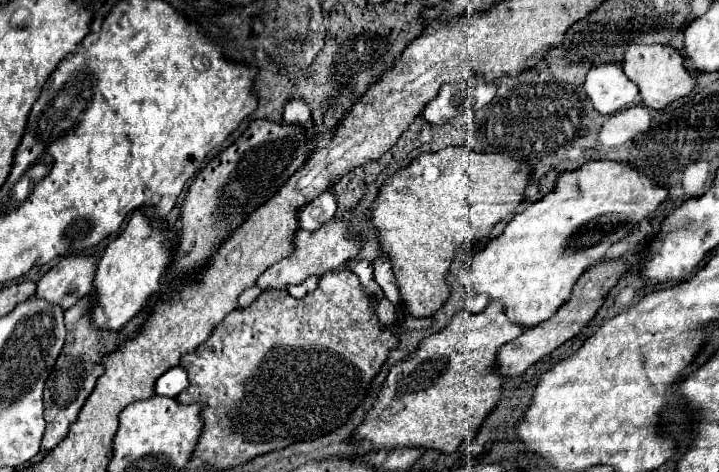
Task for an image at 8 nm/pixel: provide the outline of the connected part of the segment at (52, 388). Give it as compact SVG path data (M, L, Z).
M83 297L65 311L65 329L67 329L65 345L53 367L53 373L49 375L49 379L45 383L47 427L45 427L45 435L41 441L41 451L51 451L67 435L69 425L75 423L85 399L91 395L91 391L95 387L95 381L103 373L103 367L101 367L103 357L107 357L111 351L115 351L115 347L119 343L119 333L95 331L95 327L89 323L89 317L87 317L89 303L91 303L91 299Z

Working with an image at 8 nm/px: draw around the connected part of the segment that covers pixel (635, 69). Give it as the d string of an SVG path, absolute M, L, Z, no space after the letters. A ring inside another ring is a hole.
M629 45L621 63L625 75L639 87L643 103L651 109L663 109L669 103L685 97L693 91L695 79L685 69L683 57L669 45Z

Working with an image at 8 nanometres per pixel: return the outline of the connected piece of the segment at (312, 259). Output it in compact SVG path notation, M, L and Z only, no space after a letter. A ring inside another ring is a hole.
M331 219L325 227L321 227L315 233L309 231L295 231L295 239L293 239L293 251L289 257L281 259L279 263L275 263L273 267L269 267L259 279L257 279L257 287L261 291L273 291L273 289L287 289L289 285L299 285L303 283L307 277L311 275L319 275L323 269L337 269L341 263L345 263L347 259L353 259L353 255L359 253L359 241L357 237L351 233L351 237L347 239L347 223L345 221L335 221Z

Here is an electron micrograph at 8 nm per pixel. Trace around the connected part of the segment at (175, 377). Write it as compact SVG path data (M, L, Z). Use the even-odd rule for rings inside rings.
M173 367L163 377L157 379L157 383L155 383L155 395L177 397L187 385L189 385L187 373L181 367Z

